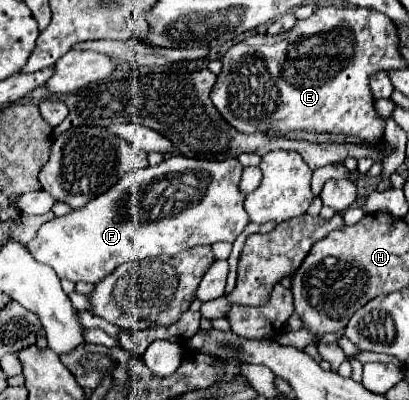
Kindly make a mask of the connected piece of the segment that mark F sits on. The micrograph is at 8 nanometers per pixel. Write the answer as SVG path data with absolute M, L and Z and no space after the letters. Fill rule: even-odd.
M174 156L170 160L178 162L172 168L172 172L168 166L164 166L166 162L128 172L120 178L120 182L116 182L116 186L108 188L108 192L100 194L96 200L84 204L84 208L76 208L66 216L44 222L38 228L36 238L28 242L30 254L42 264L52 264L58 278L66 278L74 284L76 282L96 284L108 274L112 274L124 262L144 260L148 256L160 256L160 254L176 256L200 244L234 242L236 236L250 222L244 210L246 194L240 190L240 174L242 174L240 162L236 158L216 162L216 160L196 160L186 156ZM182 172L204 172L208 174L208 178L212 178L204 192L204 198L198 204L184 208L174 218L160 218L160 220L142 220L138 208L124 206L124 202L128 202L130 198L134 200L138 196L140 188L164 176L180 176Z

